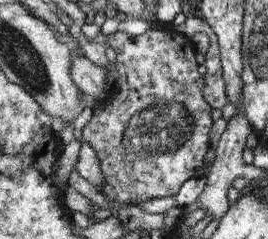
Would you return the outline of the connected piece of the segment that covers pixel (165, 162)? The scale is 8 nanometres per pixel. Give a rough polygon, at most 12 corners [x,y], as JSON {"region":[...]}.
{"region":[[113,33],[117,90],[83,129],[101,192],[175,196],[213,125],[195,47]]}

